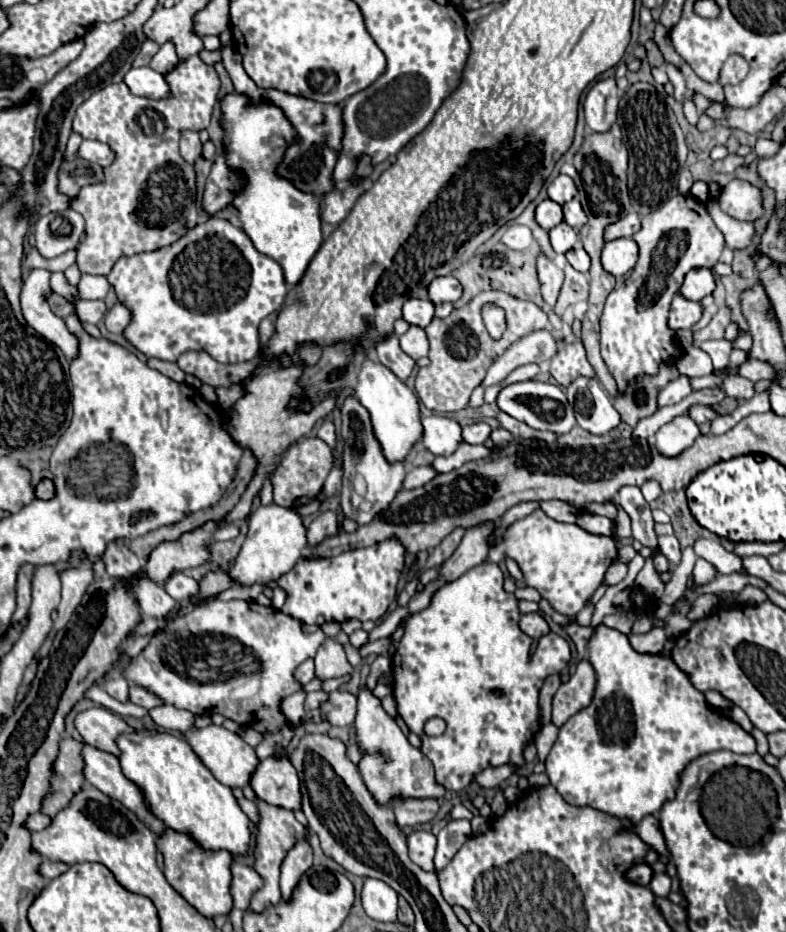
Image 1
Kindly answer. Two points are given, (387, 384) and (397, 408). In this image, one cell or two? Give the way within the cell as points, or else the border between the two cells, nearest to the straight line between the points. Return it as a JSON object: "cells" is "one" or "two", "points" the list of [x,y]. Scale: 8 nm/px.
{"cells":"one","points":[[390,397]]}

